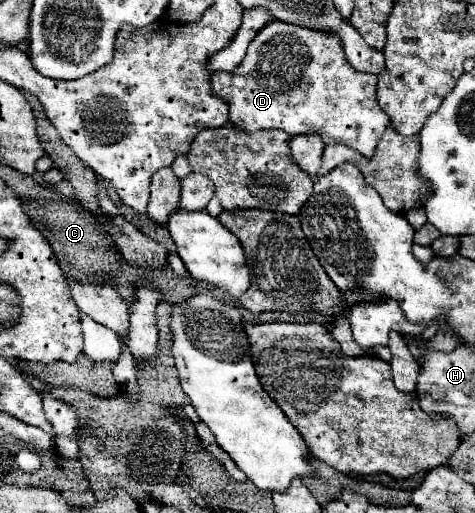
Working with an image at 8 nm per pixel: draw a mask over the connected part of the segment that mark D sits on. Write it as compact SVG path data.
M279 20L263 26L249 42L243 62L233 72L217 70L211 78L211 84L213 94L229 102L231 124L243 132L279 128L285 130L289 136L319 134L325 144L343 144L371 158L377 142L381 140L389 124L389 116L377 106L375 100L377 76L353 70L345 60L343 46L337 36Z

